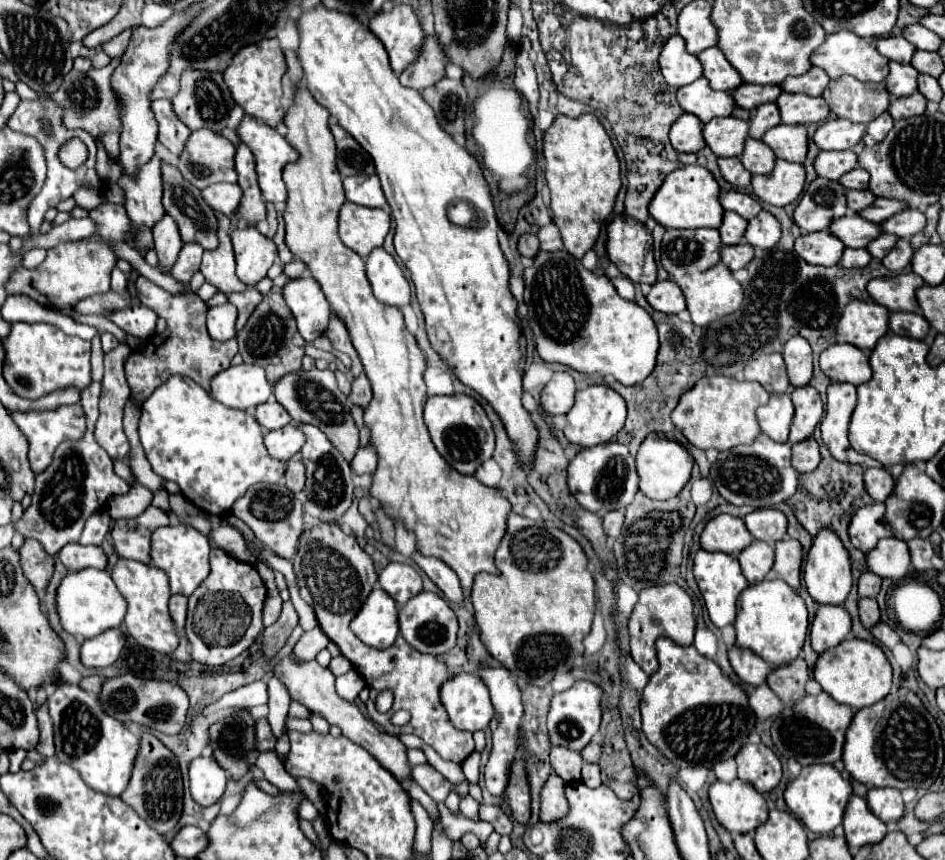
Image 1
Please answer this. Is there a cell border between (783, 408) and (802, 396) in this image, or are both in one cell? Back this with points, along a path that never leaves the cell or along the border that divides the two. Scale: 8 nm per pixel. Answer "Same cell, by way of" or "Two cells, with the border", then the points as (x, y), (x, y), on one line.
Two cells, with the border (788, 443), (788, 438), (790, 435), (790, 426), (793, 422), (794, 417), (794, 405), (790, 396), (791, 391)

